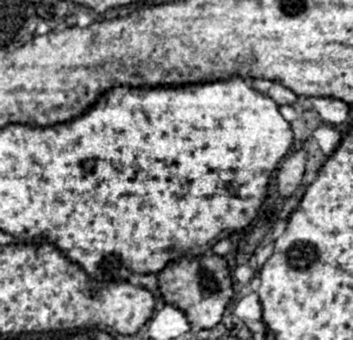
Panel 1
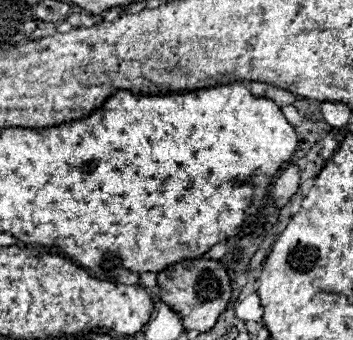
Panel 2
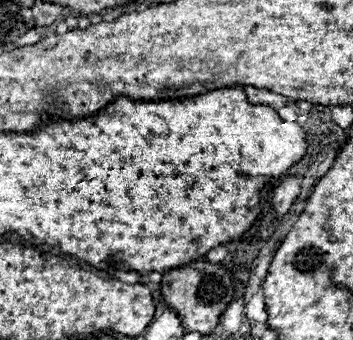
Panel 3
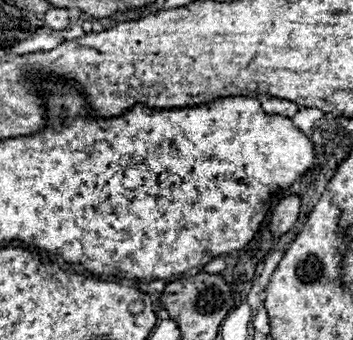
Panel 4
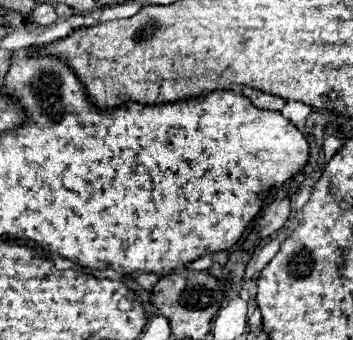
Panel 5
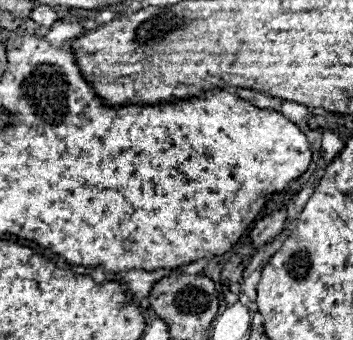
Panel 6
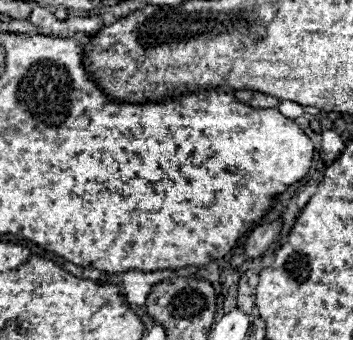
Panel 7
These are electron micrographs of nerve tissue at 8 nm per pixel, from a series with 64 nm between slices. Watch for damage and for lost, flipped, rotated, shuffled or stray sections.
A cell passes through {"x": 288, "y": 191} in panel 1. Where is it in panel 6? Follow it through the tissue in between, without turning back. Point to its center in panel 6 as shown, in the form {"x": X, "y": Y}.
{"x": 267, "y": 229}

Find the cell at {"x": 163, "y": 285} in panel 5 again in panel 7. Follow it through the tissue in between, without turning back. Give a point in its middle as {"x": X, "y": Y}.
{"x": 186, "y": 306}

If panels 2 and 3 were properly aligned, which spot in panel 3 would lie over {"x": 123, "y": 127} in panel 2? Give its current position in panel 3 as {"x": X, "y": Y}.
{"x": 118, "y": 128}

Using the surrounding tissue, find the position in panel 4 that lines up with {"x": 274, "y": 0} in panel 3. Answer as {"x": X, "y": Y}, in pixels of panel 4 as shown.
{"x": 289, "y": 5}

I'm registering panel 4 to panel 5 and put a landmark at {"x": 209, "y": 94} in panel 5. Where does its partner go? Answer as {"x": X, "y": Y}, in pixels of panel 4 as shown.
{"x": 218, "y": 101}

